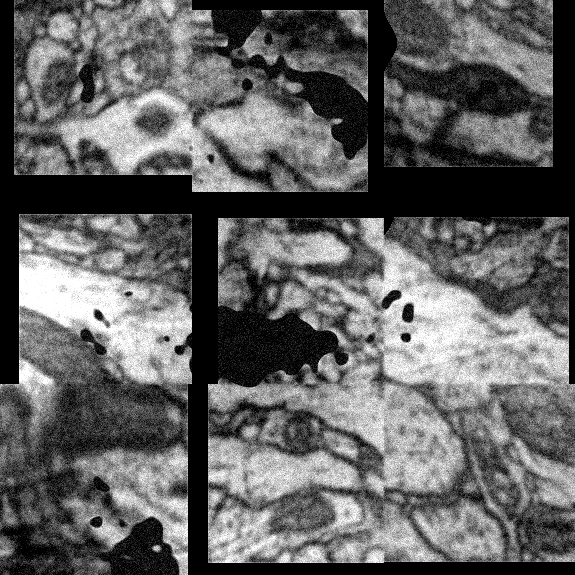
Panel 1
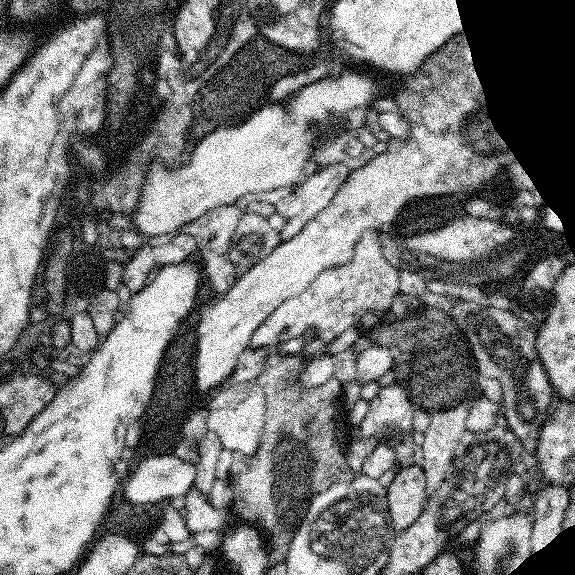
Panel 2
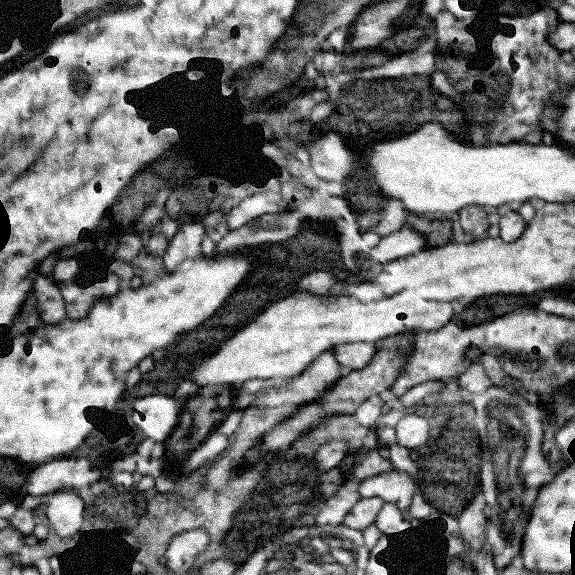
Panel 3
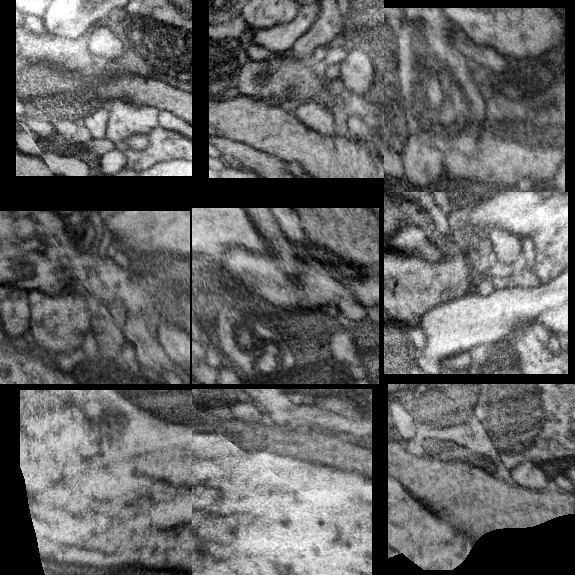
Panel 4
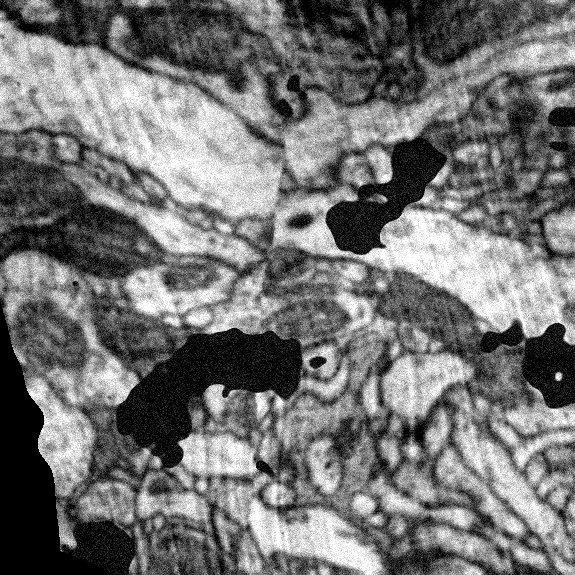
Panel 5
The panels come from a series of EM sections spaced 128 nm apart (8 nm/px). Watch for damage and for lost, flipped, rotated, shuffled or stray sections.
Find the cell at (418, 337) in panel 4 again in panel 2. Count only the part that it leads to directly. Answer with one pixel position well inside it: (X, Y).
(214, 229)

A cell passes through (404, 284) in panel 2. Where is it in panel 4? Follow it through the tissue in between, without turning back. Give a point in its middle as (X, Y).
(421, 163)

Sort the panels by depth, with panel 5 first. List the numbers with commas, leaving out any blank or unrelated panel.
5, 1, 2, 3, 4

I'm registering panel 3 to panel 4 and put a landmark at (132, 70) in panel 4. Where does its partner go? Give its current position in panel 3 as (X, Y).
(196, 526)

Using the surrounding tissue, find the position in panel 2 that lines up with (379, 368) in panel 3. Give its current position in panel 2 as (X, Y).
(313, 315)

